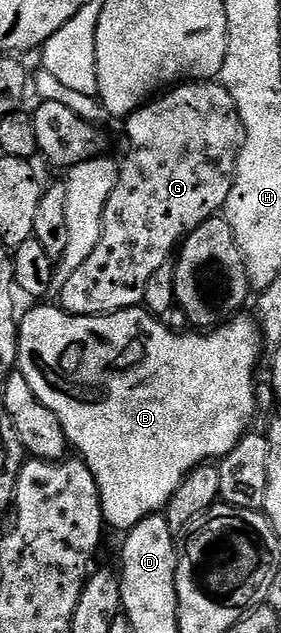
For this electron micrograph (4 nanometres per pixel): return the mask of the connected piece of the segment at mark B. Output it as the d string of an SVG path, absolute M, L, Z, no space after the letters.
M35 304L24 318L22 315L18 319L17 369L21 372L21 376L25 376L29 388L33 388L33 396L37 396L37 400L41 400L41 404L45 404L45 408L49 408L49 412L53 412L53 416L61 420L61 428L65 428L65 436L74 453L82 458L89 472L93 472L93 480L99 489L103 521L110 529L112 526L115 530L126 532L141 524L141 520L145 520L150 514L160 513L173 496L173 492L177 492L177 488L186 480L188 472L212 460L223 459L226 454L233 452L233 448L237 448L240 440L252 429L251 421L255 418L255 365L259 362L259 353L263 348L265 349L260 324L254 317L236 316L206 332L176 332L142 305L131 306L128 310L118 310L112 314L80 318L58 305L41 305L45 304Z

